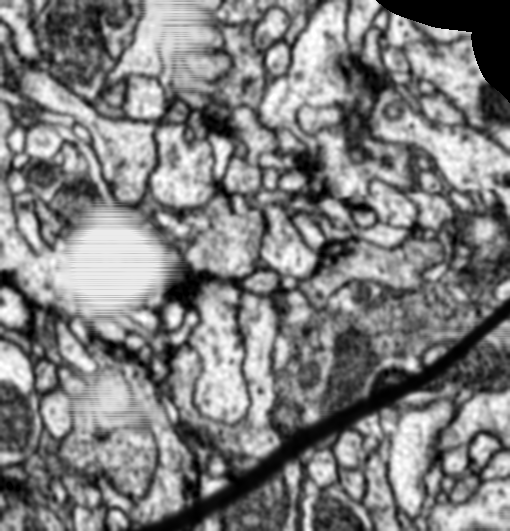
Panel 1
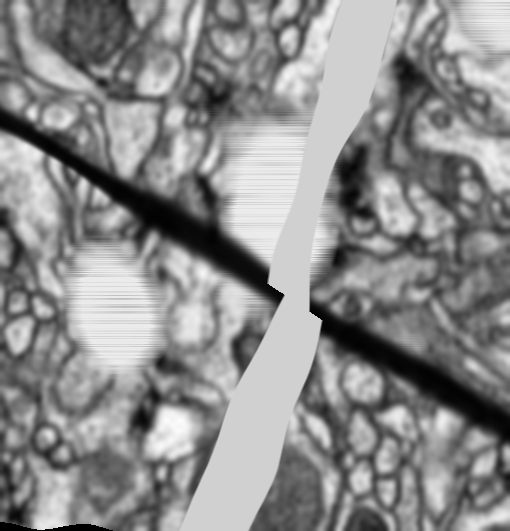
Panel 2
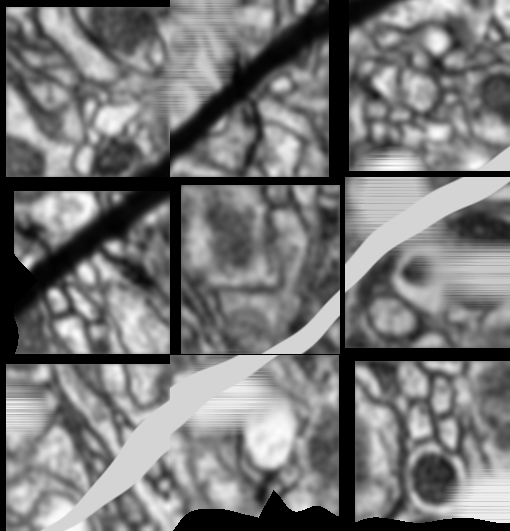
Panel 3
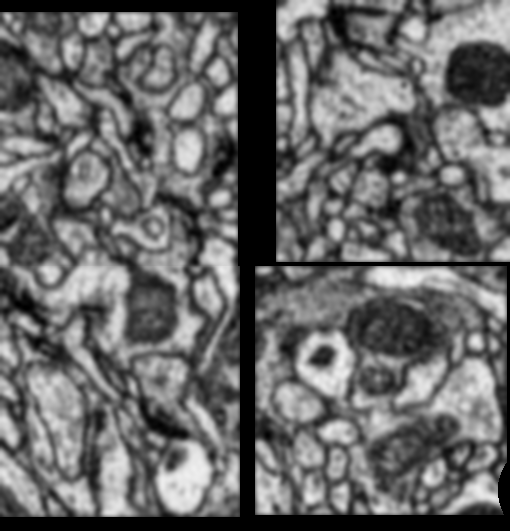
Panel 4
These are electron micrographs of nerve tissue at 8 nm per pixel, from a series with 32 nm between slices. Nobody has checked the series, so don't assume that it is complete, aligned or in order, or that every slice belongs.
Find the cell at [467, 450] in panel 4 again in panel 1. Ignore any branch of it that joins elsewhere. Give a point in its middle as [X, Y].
[485, 445]

